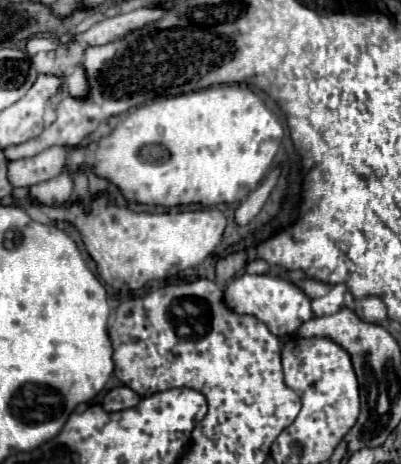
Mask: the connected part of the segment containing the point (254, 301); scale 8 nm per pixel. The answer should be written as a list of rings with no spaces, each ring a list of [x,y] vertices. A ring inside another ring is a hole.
[[[242,274],[228,282],[224,288],[224,302],[236,310],[236,314],[252,314],[260,318],[272,330],[276,336],[294,336],[296,330],[312,318],[310,310],[310,298],[296,288],[294,284],[282,280],[282,278],[272,278],[272,276],[260,276],[260,274]]]

